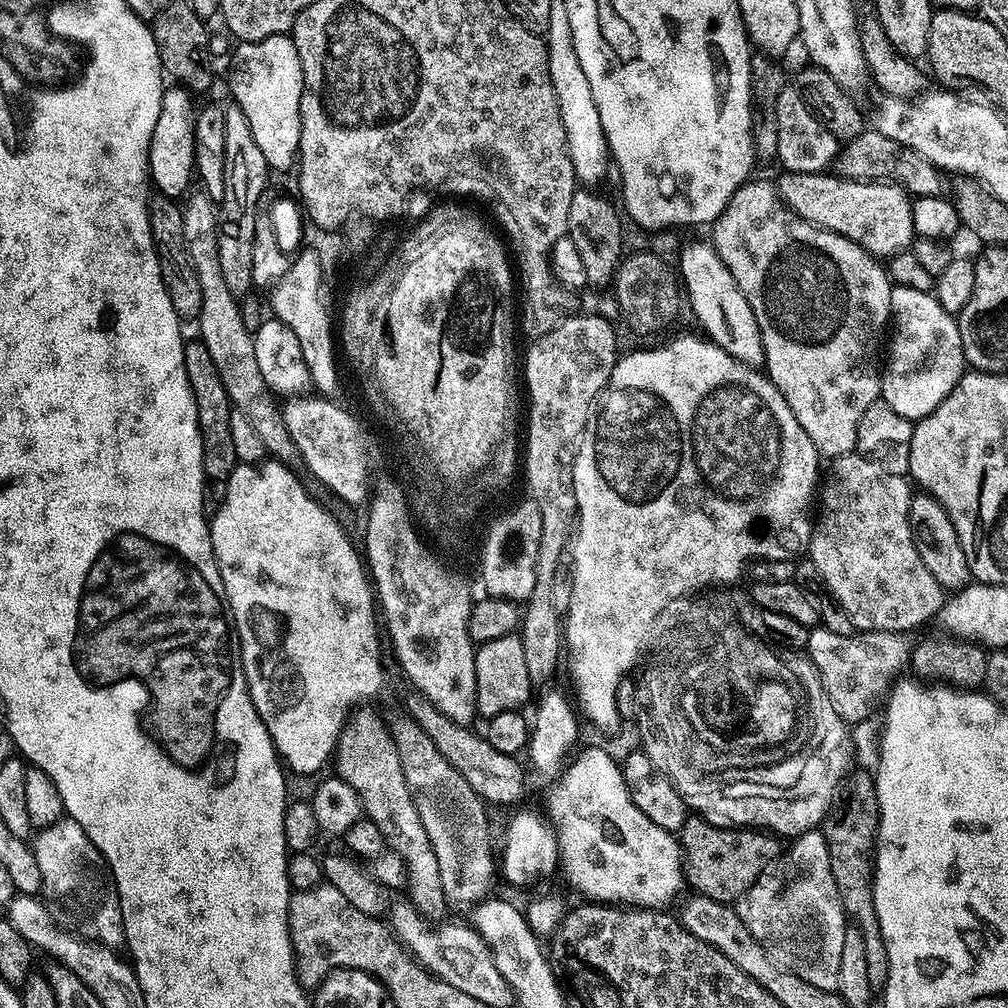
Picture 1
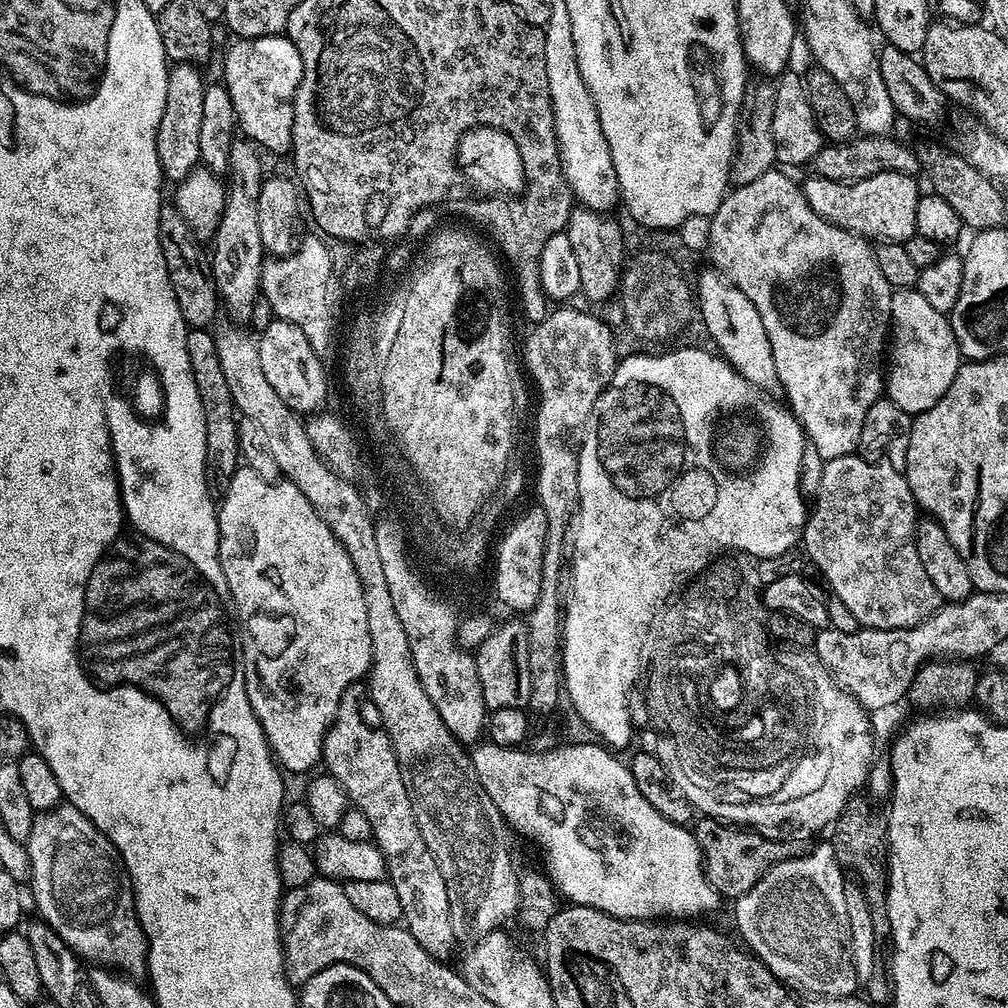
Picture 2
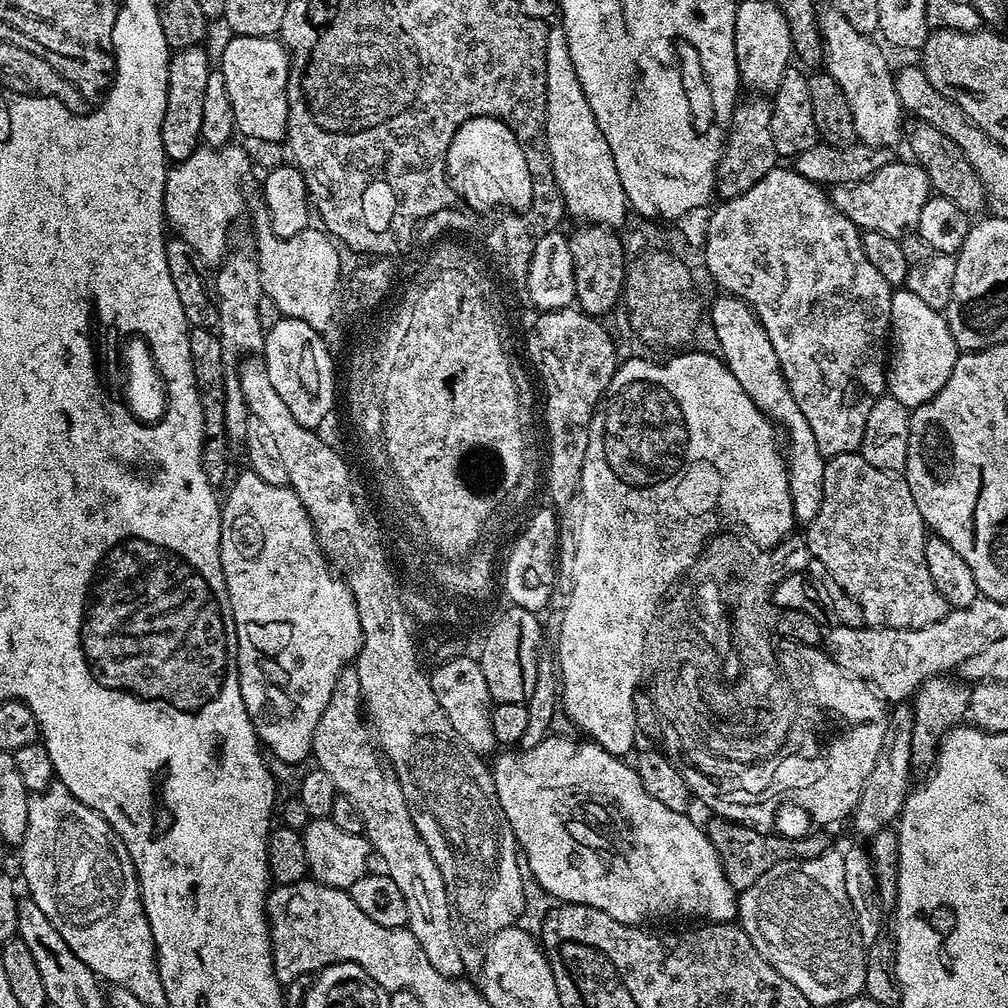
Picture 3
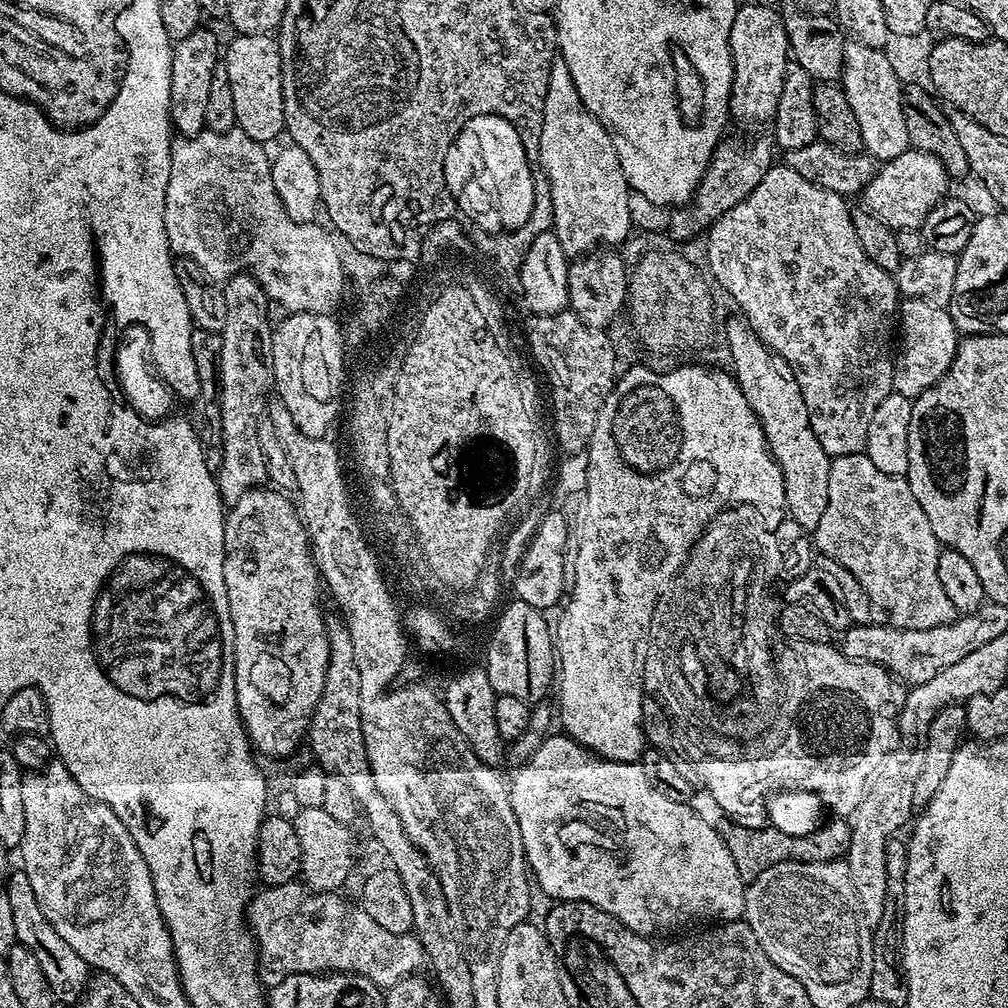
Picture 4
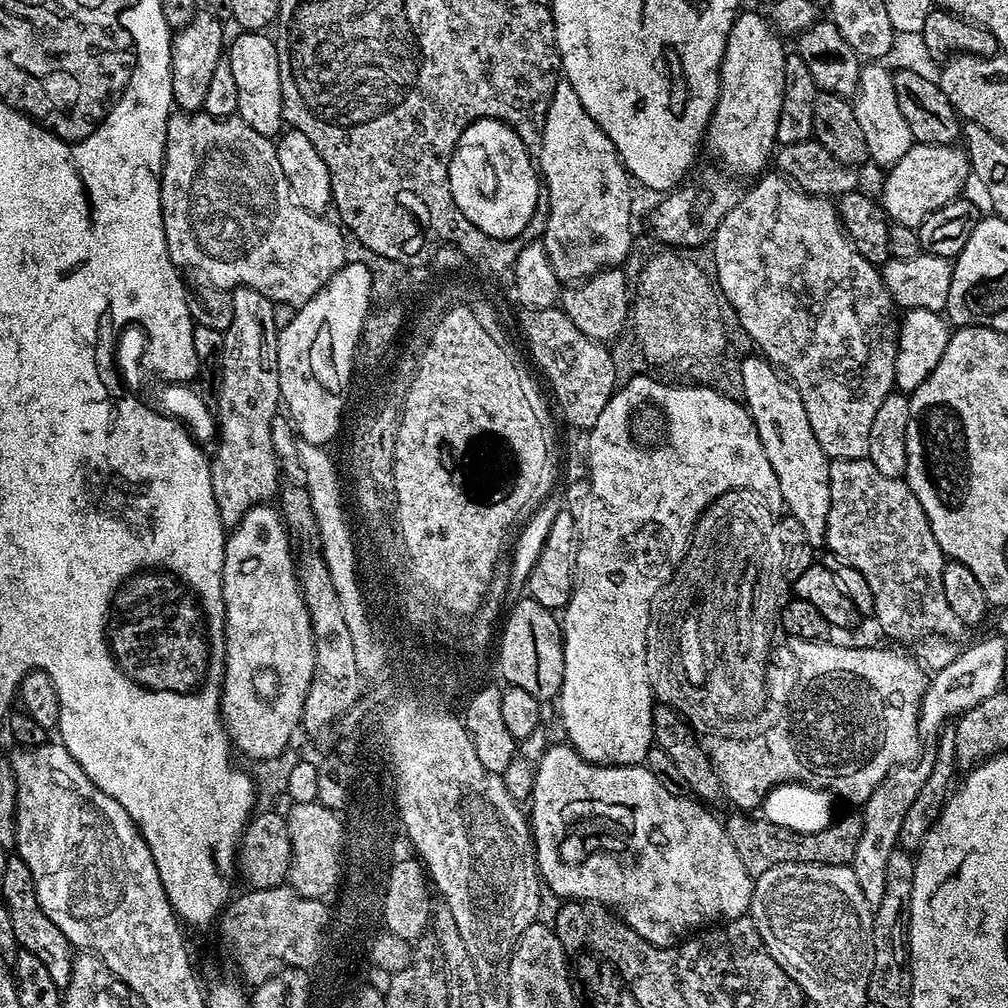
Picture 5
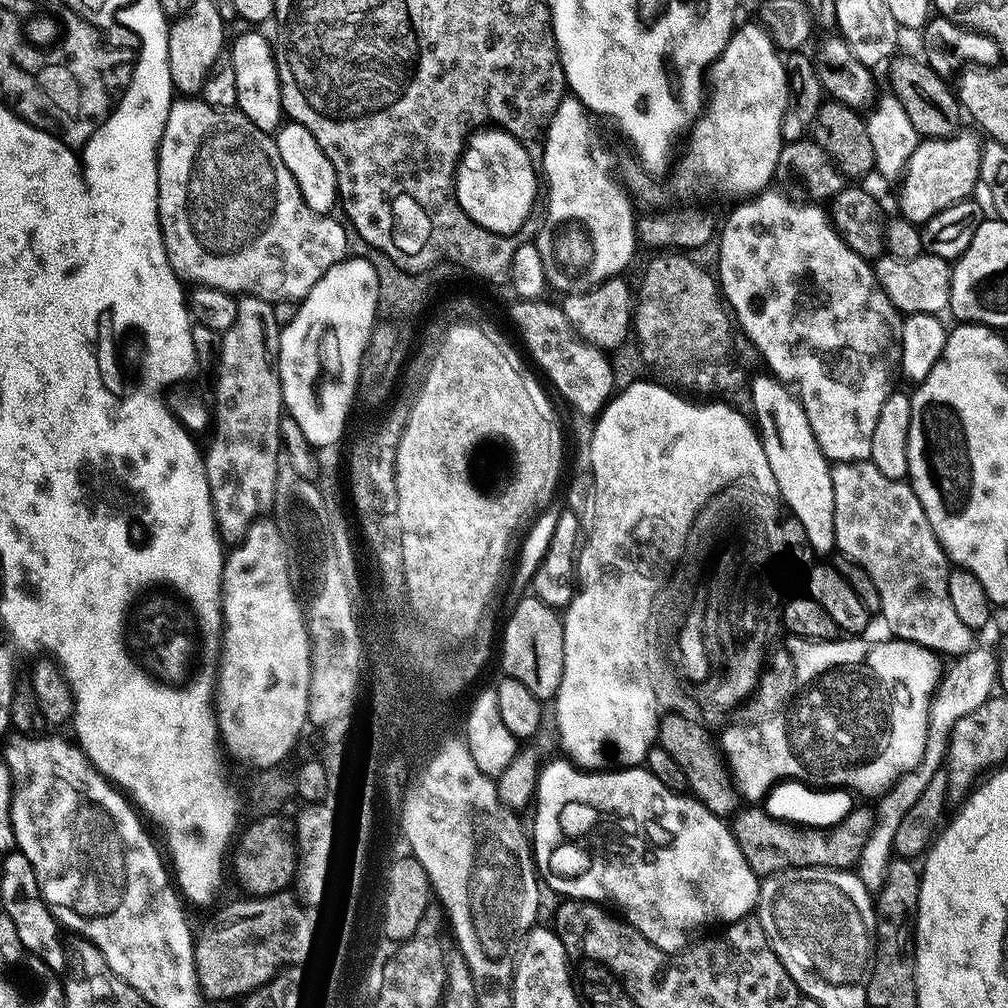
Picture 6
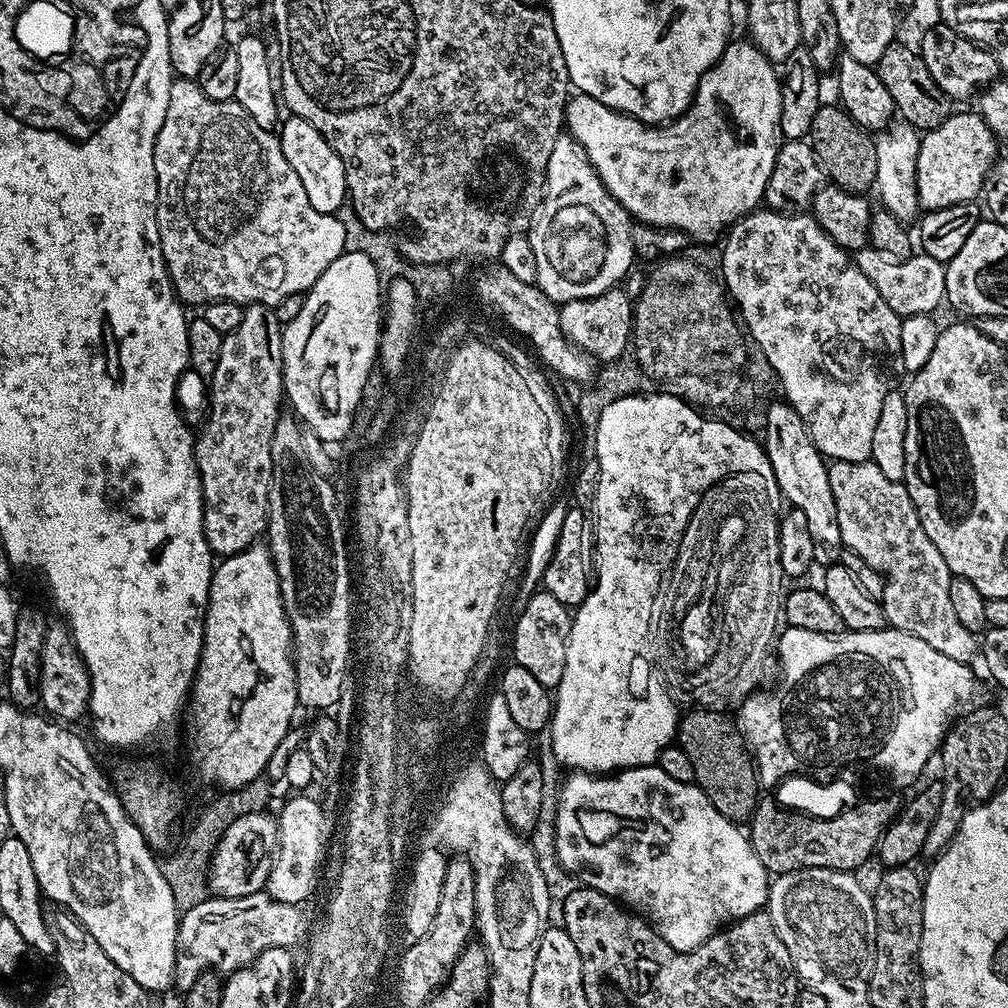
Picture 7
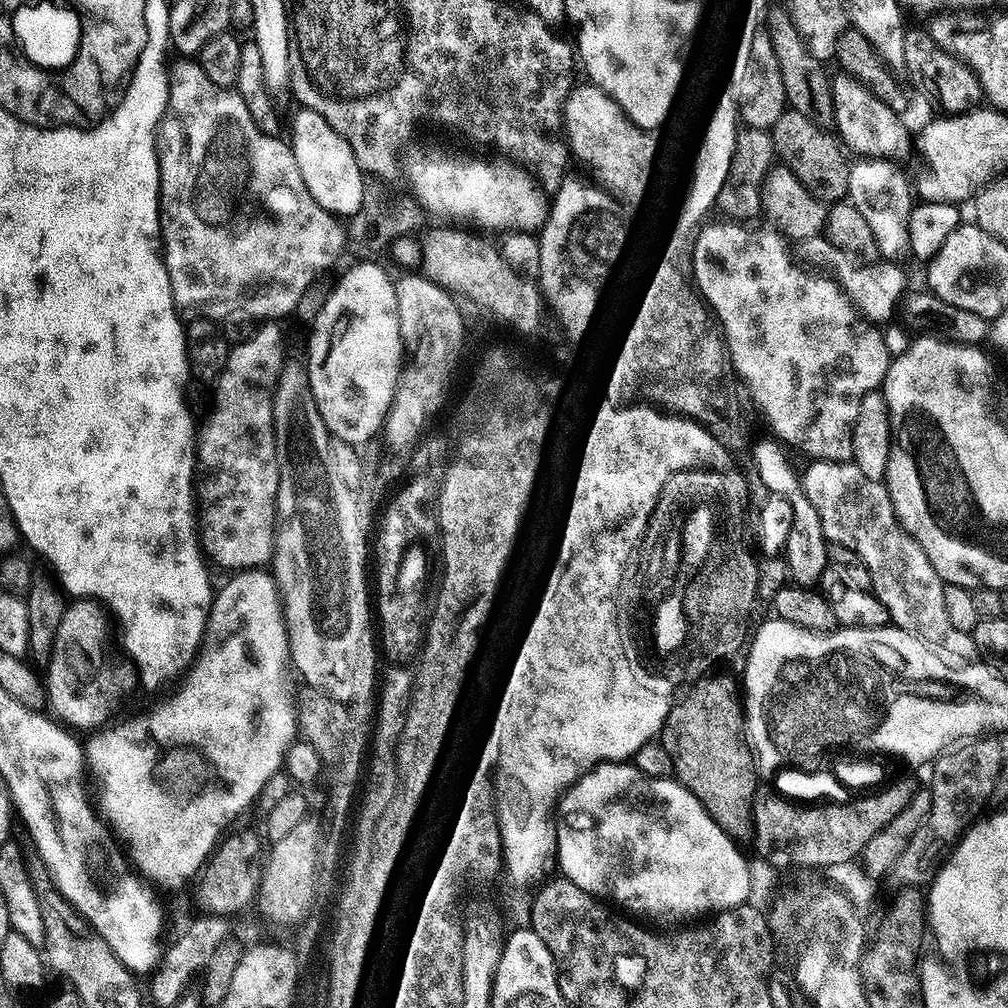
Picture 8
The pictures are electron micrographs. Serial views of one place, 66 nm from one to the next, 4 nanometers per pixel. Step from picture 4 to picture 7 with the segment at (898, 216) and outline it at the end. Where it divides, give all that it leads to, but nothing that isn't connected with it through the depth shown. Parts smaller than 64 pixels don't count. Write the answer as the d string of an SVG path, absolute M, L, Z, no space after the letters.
M979 111L958 112L920 137L917 160L917 197L924 210L954 207L975 201L981 195L988 171L998 159L998 141Z

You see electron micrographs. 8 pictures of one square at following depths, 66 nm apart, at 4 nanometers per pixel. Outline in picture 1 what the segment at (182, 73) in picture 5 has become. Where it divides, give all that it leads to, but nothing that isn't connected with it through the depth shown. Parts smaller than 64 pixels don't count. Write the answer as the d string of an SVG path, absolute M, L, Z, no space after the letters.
M183 86L165 87L162 94L162 106L158 110L158 122L154 122L154 134L150 138L148 151L148 174L155 191L161 196L183 197L189 191L188 183L194 180L196 166L194 122L198 108L197 105L192 105L192 100L193 93Z

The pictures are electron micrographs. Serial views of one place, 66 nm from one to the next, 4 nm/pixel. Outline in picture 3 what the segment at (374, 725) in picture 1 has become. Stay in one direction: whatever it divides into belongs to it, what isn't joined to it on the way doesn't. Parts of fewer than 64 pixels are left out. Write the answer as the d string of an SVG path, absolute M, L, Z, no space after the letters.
M346 670L338 678L334 694L330 694L330 702L314 728L311 759L315 767L326 771L333 779L337 791L358 808L364 820L364 835L377 857L382 858L385 873L397 883L406 901L406 927L414 934L423 954L438 974L459 979L464 974L464 958L442 872L418 834L401 784L386 765L362 715L363 699L358 674L355 670Z

